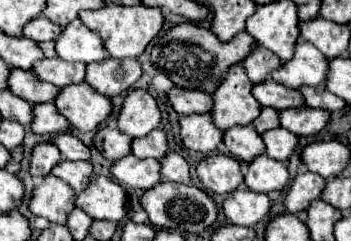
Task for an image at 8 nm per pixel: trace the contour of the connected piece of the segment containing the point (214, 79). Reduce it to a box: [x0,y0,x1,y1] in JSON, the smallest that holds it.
[151,21,255,93]

